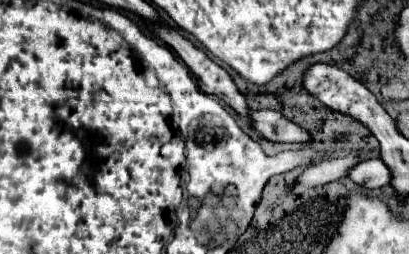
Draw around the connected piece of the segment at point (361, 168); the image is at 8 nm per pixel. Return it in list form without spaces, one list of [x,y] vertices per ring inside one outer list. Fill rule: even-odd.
[[[371,158],[367,162],[357,164],[349,172],[349,178],[359,186],[365,186],[371,190],[371,188],[381,188],[391,184],[391,170],[387,168],[387,164],[383,164],[381,158]]]

